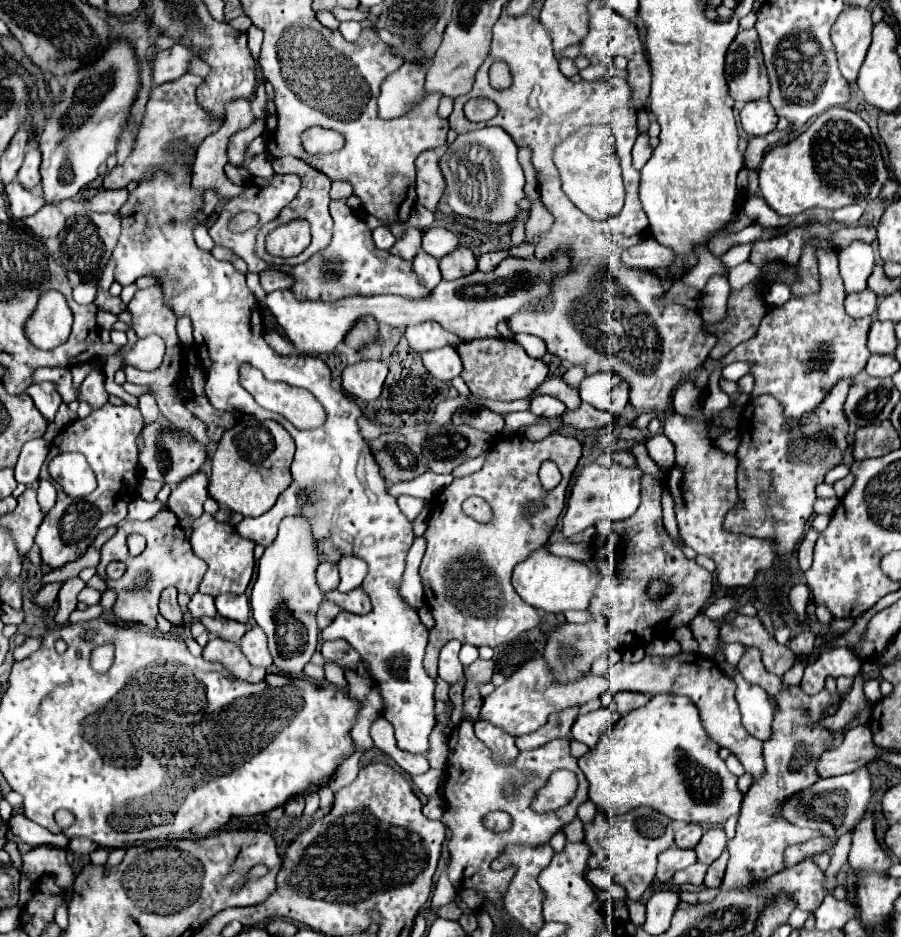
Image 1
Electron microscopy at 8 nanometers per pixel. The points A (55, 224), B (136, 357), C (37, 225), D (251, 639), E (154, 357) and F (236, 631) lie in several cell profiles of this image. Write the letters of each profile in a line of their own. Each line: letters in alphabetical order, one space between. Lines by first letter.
A C
B E
D
F

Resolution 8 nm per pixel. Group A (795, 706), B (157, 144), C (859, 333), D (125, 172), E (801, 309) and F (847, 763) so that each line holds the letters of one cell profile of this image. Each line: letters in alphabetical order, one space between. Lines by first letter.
A
B D
C E
F

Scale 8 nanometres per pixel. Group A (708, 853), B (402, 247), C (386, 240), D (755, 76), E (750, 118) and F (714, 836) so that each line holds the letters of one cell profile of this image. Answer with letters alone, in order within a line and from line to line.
A F
B
C
D
E

